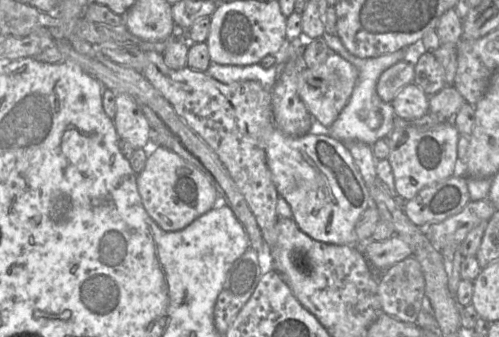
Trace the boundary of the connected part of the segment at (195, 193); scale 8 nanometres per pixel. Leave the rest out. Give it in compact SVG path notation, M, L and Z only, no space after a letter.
M150 145L145 167L137 174L136 182L144 209L166 232L183 230L219 202L219 193L205 173L160 145Z

